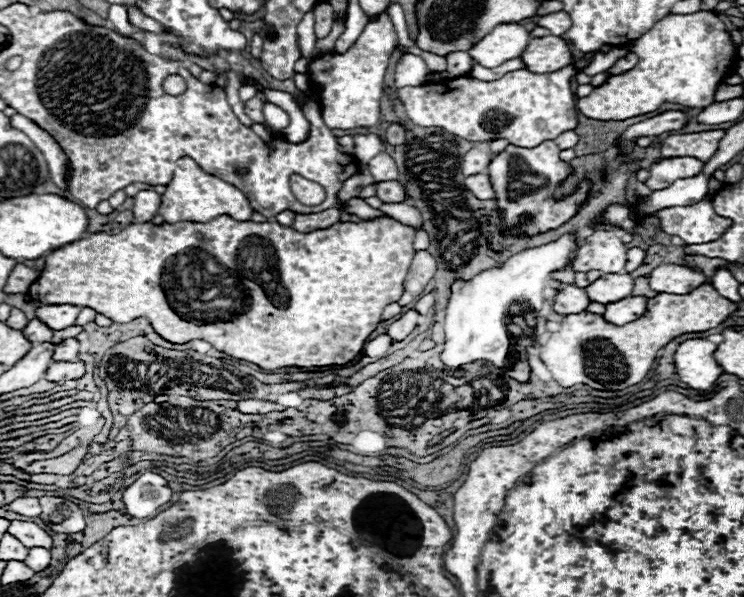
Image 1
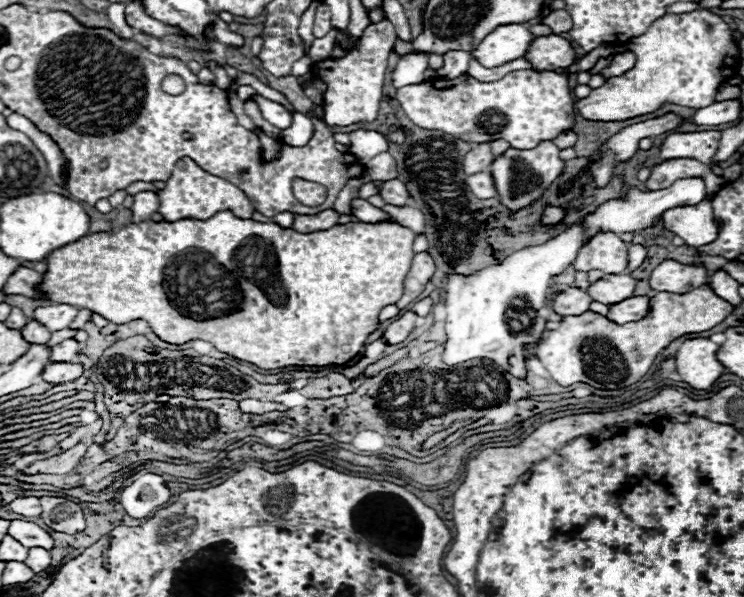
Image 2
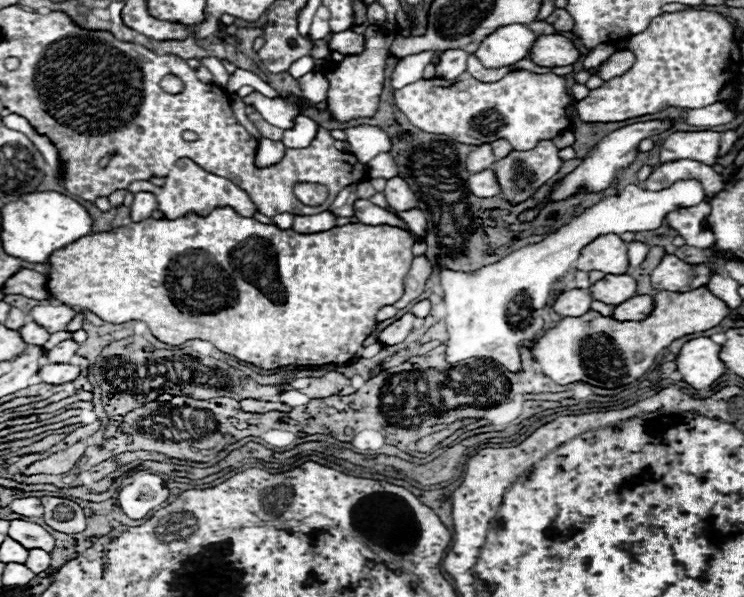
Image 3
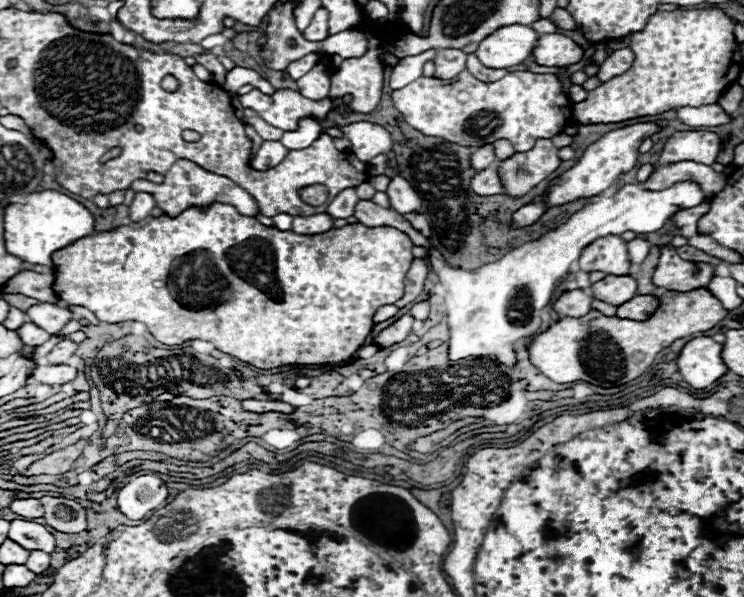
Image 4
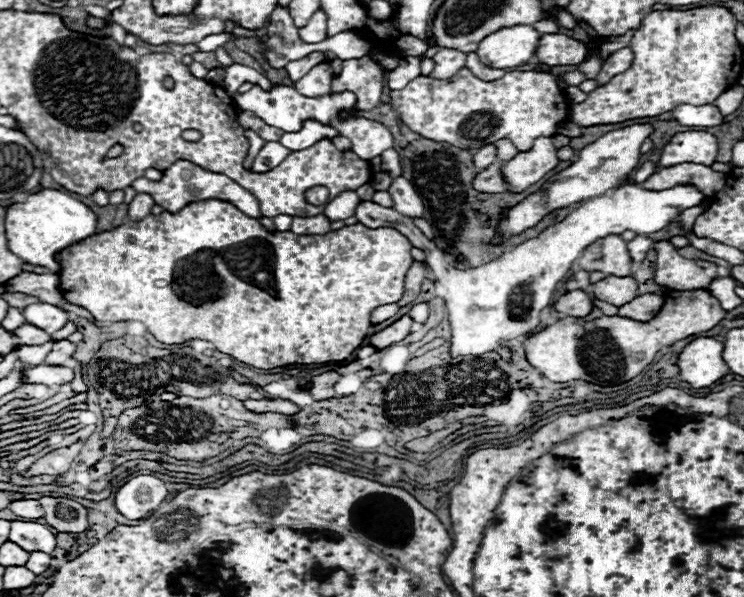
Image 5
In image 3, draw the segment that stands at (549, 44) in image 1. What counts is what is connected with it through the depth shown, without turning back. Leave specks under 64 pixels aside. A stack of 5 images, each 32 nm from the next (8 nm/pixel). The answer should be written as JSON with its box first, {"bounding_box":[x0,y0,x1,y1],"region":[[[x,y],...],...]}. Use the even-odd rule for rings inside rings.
{"bounding_box":[530,34,580,68],"region":[[[548,34],[536,38],[536,46],[532,46],[530,58],[538,66],[546,66],[546,68],[570,66],[580,60],[580,50],[574,46],[570,38],[560,34]]]}

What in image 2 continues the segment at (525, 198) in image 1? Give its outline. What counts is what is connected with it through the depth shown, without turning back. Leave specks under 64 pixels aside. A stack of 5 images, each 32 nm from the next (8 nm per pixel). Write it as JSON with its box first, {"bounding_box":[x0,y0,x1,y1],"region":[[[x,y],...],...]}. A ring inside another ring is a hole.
{"bounding_box":[490,140,564,224],"region":[[[544,140],[542,144],[538,144],[532,150],[510,148],[506,154],[496,158],[492,162],[490,172],[492,172],[494,180],[496,180],[502,204],[506,204],[514,212],[514,210],[518,210],[522,206],[528,206],[534,200],[538,200],[542,190],[548,188],[564,170],[564,162],[558,158],[558,152],[560,152],[560,148],[554,142]],[[546,208],[542,222],[544,224],[558,224],[564,218],[564,210],[562,208]]]}

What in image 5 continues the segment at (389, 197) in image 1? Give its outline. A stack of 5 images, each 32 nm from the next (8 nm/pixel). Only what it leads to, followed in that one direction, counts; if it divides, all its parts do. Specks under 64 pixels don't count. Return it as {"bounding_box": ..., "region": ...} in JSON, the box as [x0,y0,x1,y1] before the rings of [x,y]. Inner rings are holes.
{"bounding_box":[388,176,424,218],"region":[[[402,176],[394,178],[388,192],[390,192],[392,200],[394,200],[394,210],[398,210],[400,214],[410,216],[410,218],[422,218],[424,216],[422,198],[408,180],[404,180]]]}

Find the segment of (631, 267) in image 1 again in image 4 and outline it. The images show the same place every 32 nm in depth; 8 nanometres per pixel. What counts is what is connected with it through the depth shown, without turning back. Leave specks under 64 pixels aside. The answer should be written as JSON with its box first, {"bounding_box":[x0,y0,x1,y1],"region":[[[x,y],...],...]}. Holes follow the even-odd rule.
{"bounding_box":[628,238,652,266],"region":[[[634,238],[632,242],[628,242],[628,254],[632,260],[632,266],[638,266],[644,262],[644,258],[648,256],[648,250],[652,248],[652,244],[644,238]]]}

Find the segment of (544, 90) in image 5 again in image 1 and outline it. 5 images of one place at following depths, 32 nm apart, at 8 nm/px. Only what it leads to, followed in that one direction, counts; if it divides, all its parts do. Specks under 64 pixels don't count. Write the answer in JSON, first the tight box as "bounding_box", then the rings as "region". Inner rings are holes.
{"bounding_box":[398,66,578,148],"region":[[[570,66],[542,76],[516,70],[492,82],[460,76],[444,82],[426,82],[422,86],[404,86],[398,90],[398,98],[404,104],[406,116],[416,126],[442,128],[470,142],[506,138],[514,146],[534,148],[544,140],[554,140],[558,134],[576,128],[578,112],[570,86],[574,74],[578,72]]]}

